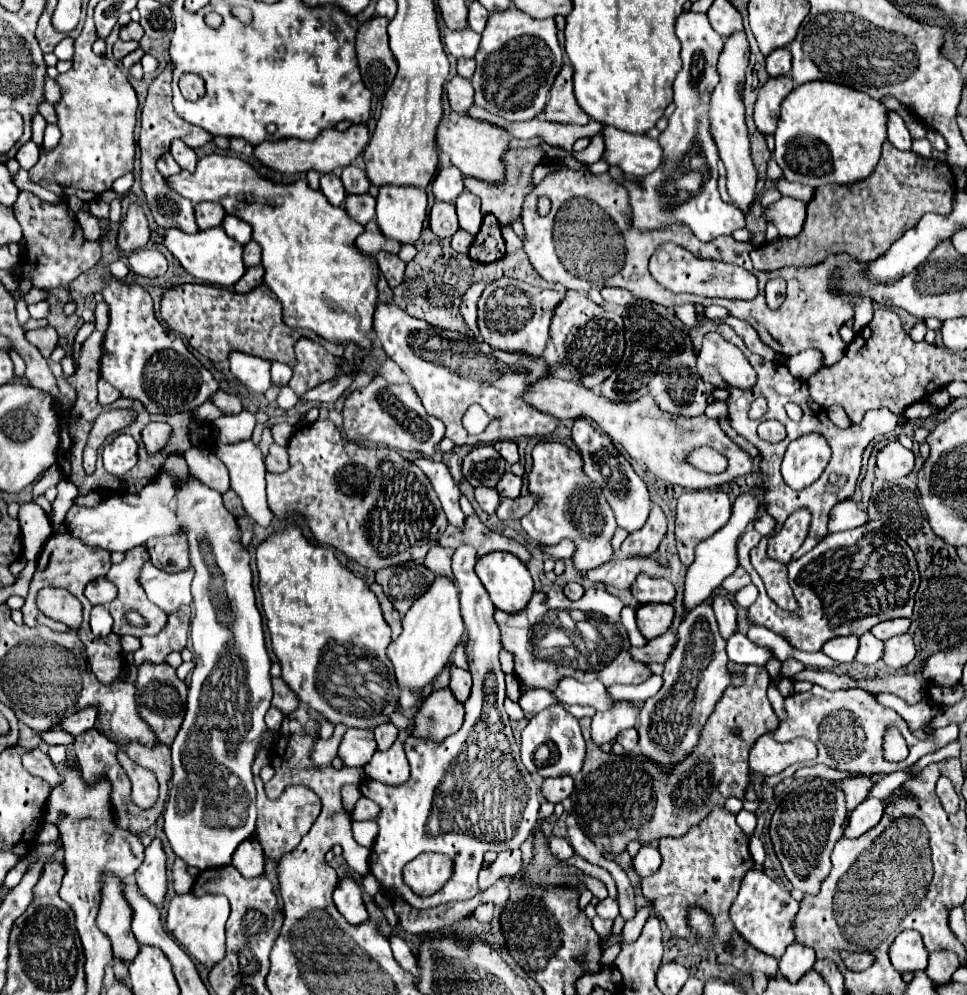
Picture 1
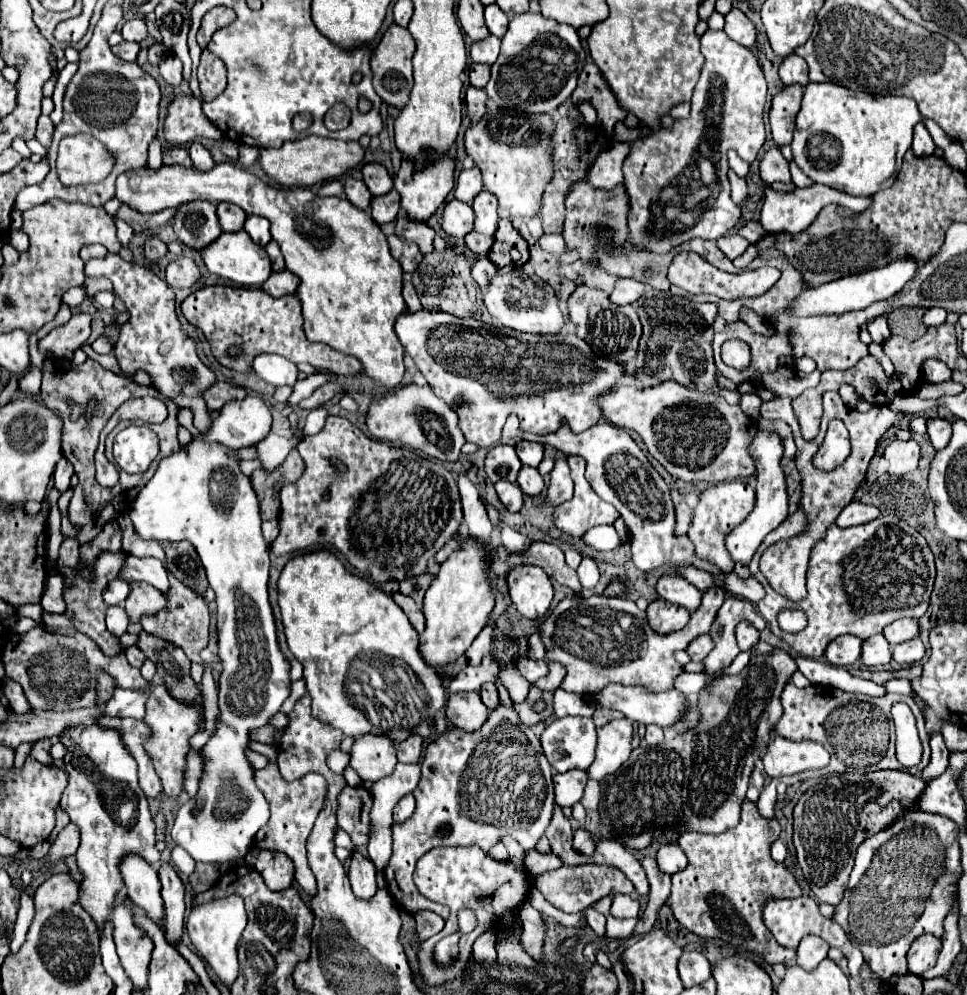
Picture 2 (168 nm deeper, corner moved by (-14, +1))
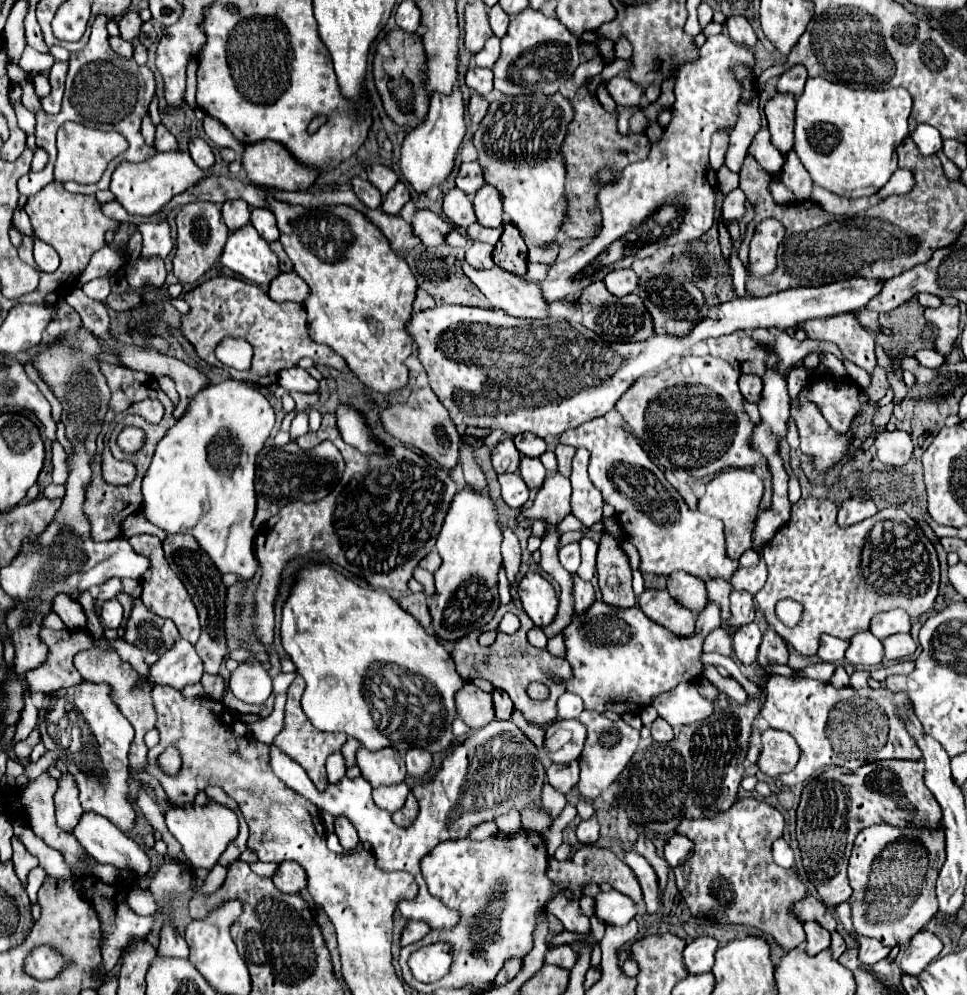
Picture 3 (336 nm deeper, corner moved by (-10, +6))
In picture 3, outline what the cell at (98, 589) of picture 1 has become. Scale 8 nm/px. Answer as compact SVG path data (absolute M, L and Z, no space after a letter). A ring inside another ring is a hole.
M110 578L110 580L106 580L104 584L98 586L98 590L96 590L96 600L98 600L98 602L106 602L106 600L114 598L118 592L122 592L122 582L120 582L120 578Z

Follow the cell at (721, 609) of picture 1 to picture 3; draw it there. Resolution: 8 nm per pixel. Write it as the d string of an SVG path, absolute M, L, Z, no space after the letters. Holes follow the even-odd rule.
M754 622L740 626L738 632L734 634L734 652L744 666L750 666L756 662L760 640L762 640L762 632Z

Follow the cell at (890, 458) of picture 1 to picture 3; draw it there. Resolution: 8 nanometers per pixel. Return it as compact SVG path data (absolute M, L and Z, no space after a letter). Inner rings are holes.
M880 430L876 434L874 446L878 450L878 460L890 466L904 466L914 450L910 434L904 430L894 430L894 432Z

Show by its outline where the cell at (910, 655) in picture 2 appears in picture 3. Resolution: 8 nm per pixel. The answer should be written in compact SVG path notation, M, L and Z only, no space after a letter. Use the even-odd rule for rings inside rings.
M894 634L882 640L884 644L884 656L886 660L902 660L914 654L916 644L910 634Z

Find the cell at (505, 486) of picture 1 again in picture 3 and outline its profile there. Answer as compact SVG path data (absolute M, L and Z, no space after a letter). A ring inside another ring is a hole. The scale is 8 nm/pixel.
M522 456L522 460L520 460L520 476L528 484L528 488L540 488L542 482L544 482L544 476L546 476L546 468L542 466L540 458Z

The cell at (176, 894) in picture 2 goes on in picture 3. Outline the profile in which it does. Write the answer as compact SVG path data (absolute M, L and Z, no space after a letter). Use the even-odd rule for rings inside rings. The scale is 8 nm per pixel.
M166 922L162 926L158 956L164 956L164 958L188 958L188 946L186 946L184 938L176 932L176 928L170 922Z

